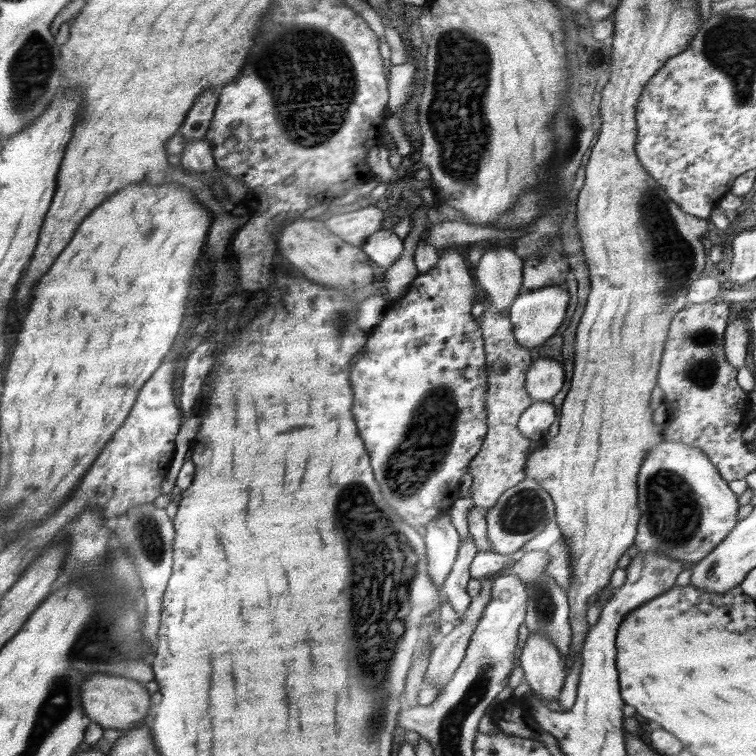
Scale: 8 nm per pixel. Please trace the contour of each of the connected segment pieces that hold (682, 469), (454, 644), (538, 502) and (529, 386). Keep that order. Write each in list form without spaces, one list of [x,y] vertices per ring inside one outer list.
[[[664,439],[644,457],[637,482],[640,509],[633,551],[654,552],[682,562],[704,559],[738,523],[736,494],[706,453],[683,442]]]
[[[499,574],[482,577],[482,589],[476,596],[471,597],[470,605],[464,613],[464,619],[455,624],[454,629],[434,645],[429,656],[429,664],[425,674],[425,683],[442,683],[442,688],[452,679],[458,665],[465,657],[472,633],[480,618],[484,615],[484,608],[490,602],[492,582]]]
[[[526,477],[522,482],[502,493],[496,504],[486,512],[487,536],[494,553],[513,554],[528,540],[538,536],[548,522],[555,520],[555,504],[551,496],[534,478]]]
[[[540,356],[530,365],[525,378],[525,389],[532,402],[552,400],[564,386],[564,376],[561,360]]]

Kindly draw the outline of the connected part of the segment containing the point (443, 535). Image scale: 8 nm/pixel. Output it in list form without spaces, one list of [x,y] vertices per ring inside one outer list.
[[[442,514],[426,525],[423,541],[426,545],[428,558],[428,575],[442,591],[442,583],[452,570],[460,549],[460,534],[450,521],[450,515]]]

